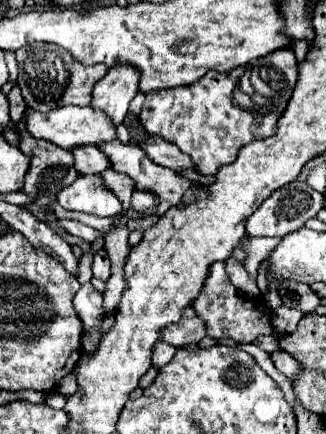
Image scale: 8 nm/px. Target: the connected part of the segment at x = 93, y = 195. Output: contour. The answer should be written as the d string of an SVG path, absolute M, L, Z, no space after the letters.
M81 175L57 195L57 201L63 209L83 211L97 217L115 217L121 213L121 201L105 187L99 175Z

